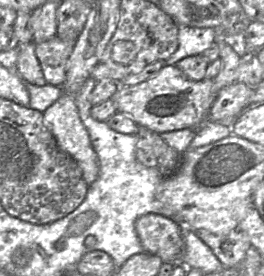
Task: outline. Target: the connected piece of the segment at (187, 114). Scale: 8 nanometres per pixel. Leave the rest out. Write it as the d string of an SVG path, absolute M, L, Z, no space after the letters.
M218 42L221 70L213 79L193 81L184 76L176 65L164 66L156 76L137 85L120 86L110 98L117 112L132 118L138 126L144 126L158 134L169 131L195 128L209 118L210 109L218 93L225 86L234 83L234 71L240 56L226 42Z

